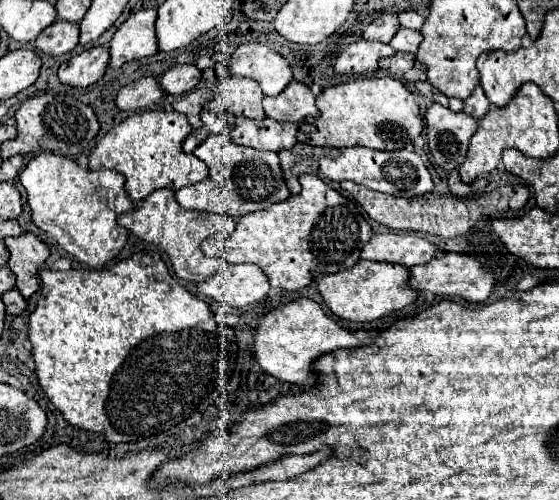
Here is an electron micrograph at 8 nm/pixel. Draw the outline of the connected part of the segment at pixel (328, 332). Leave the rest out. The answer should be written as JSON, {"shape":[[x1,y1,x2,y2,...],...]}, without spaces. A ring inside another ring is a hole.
{"shape":[[298,298,294,302,270,310,260,318,254,334,254,360,266,374,278,380,300,386,314,386,312,374,314,360,336,348,354,348,354,346,360,346,360,340,354,336,354,332,344,330,332,316,322,312,318,302]]}

